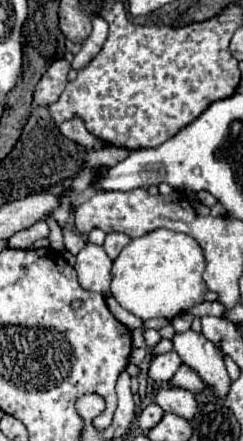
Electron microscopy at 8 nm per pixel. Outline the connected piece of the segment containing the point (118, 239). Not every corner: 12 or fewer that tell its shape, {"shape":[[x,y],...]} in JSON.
{"shape":[[107,233],[103,249],[115,259],[129,241],[125,233]]}

